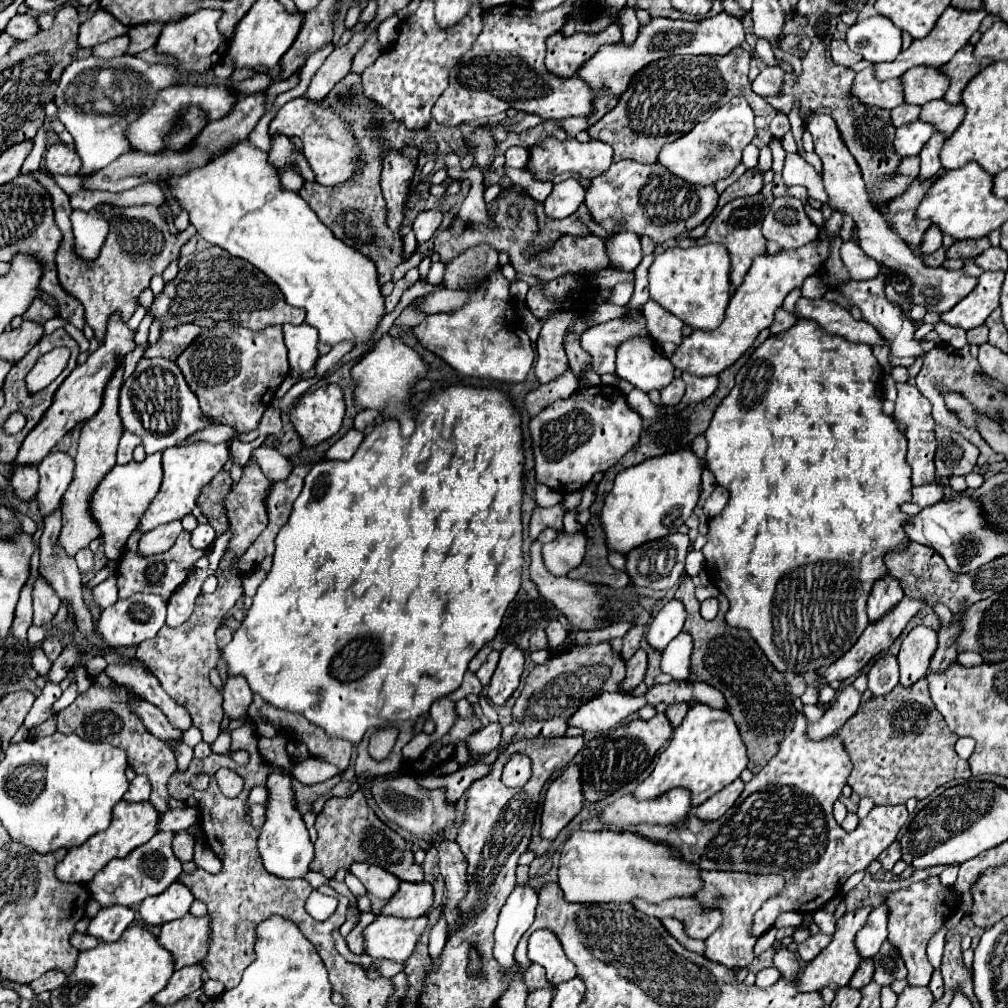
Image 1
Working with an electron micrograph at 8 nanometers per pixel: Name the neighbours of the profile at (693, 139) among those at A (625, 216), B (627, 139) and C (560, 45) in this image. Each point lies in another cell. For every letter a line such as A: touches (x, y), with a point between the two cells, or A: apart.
A: touches (681, 177)
B: touches (727, 102)
C: apart

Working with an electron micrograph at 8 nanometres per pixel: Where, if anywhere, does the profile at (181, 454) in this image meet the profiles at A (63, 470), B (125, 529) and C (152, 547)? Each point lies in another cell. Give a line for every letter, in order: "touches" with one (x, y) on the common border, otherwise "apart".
A: apart
B: touches (157, 491)
C: touches (161, 524)

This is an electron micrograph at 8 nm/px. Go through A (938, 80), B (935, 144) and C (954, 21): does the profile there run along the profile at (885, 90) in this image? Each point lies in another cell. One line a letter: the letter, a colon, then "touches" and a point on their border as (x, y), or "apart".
A: touches (902, 89)
B: apart
C: touches (881, 79)

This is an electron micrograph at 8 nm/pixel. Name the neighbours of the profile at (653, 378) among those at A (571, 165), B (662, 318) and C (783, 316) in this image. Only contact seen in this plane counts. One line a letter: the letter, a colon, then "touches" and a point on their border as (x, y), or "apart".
A: apart
B: touches (652, 338)
C: apart

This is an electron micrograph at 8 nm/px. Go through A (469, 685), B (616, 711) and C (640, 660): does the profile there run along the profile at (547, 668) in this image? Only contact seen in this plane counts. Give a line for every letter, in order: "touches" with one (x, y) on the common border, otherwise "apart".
A: apart
B: touches (588, 702)
C: touches (625, 676)

